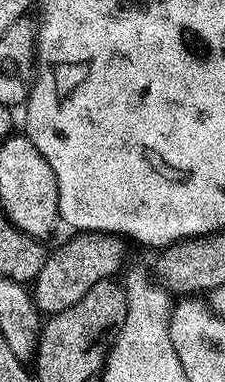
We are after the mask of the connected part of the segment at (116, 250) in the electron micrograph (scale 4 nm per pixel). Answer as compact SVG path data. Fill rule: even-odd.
M75 233L72 236L48 254L41 273L37 273L33 281L33 298L40 316L50 317L69 309L69 305L81 301L97 281L118 276L119 266L120 271L124 266L120 236L102 233Z

